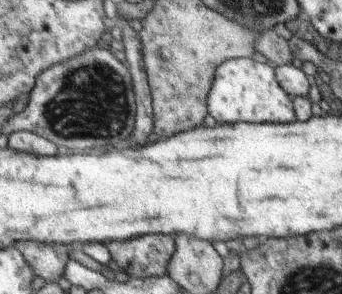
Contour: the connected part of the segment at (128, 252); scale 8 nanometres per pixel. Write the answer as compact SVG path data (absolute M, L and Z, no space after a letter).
M148 235L134 237L132 241L110 243L106 249L110 259L126 271L129 278L158 277L166 274L175 243L172 243L172 237Z

